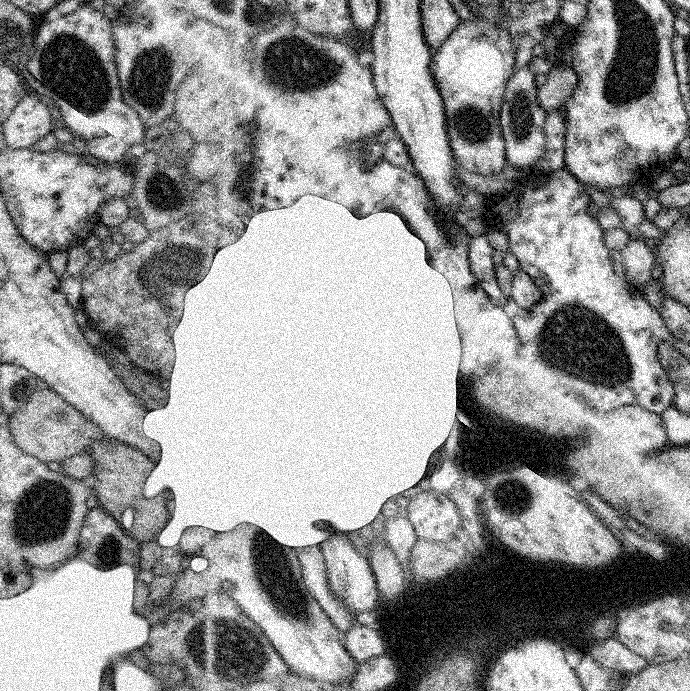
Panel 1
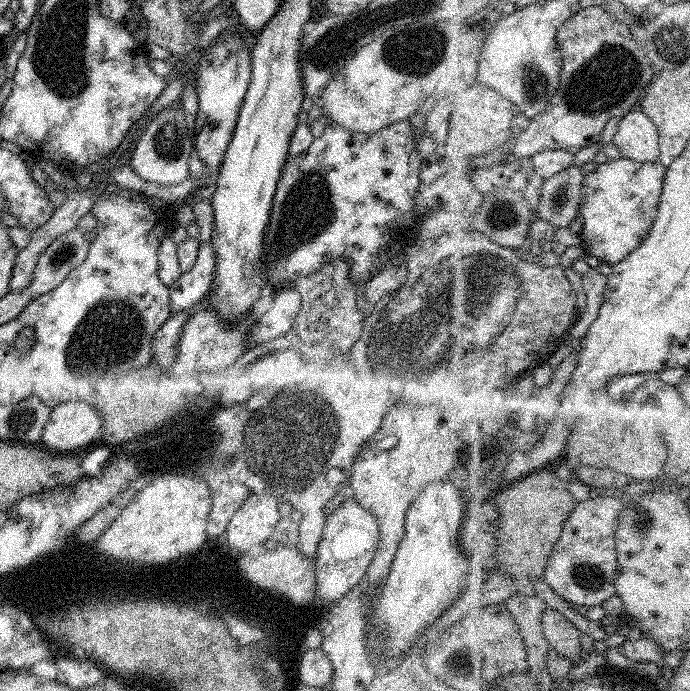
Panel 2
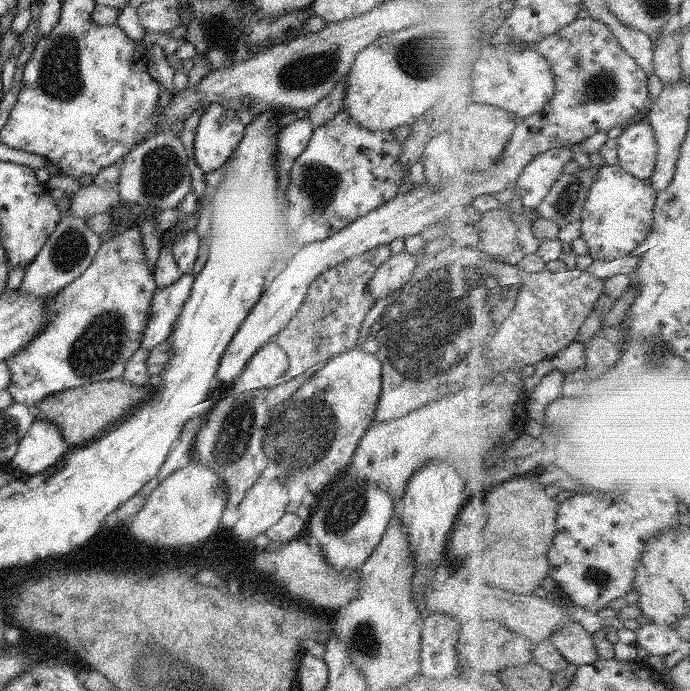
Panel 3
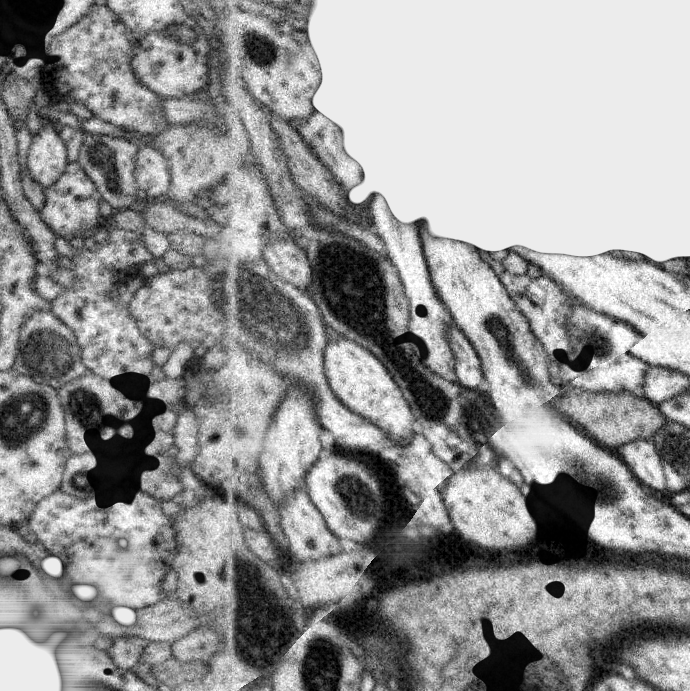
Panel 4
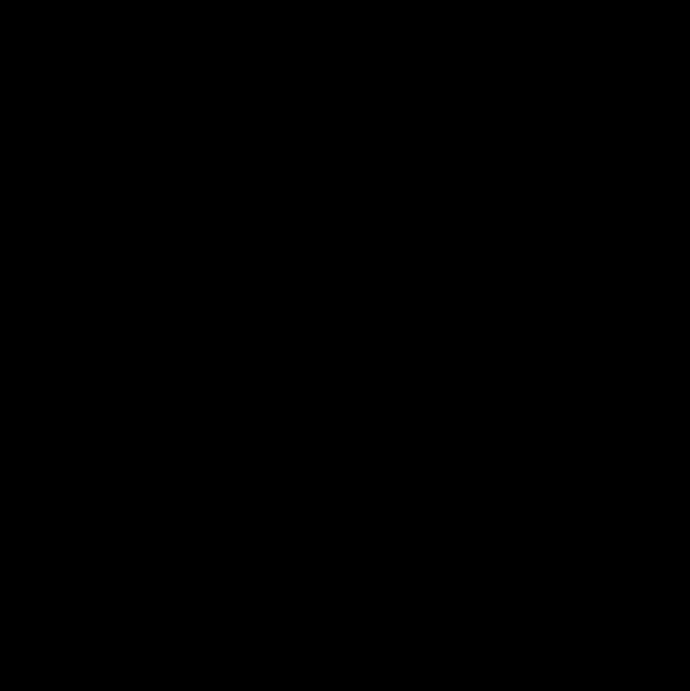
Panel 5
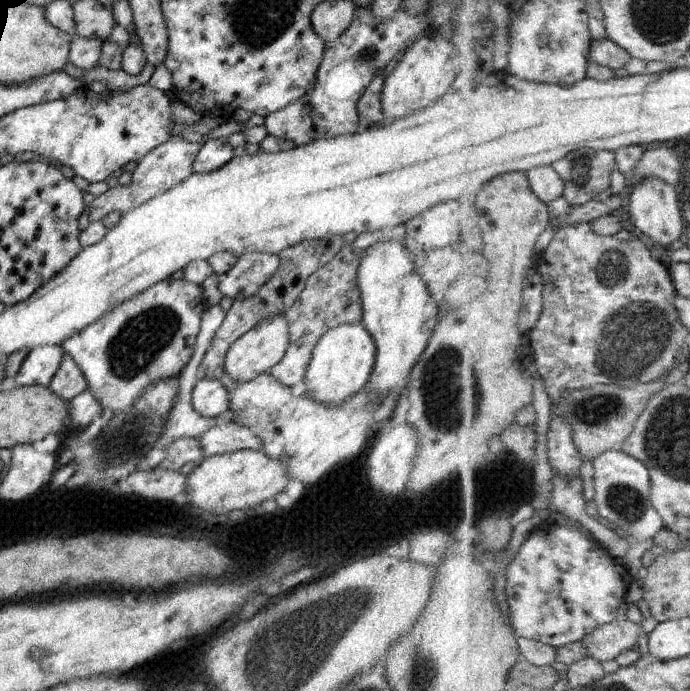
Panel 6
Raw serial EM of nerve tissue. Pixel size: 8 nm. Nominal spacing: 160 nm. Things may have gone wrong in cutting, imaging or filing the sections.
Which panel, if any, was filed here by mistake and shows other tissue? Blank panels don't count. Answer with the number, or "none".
none

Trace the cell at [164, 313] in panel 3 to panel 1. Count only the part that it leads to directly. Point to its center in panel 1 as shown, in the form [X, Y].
[481, 252]

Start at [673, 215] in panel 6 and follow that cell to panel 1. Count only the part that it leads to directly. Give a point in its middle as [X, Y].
[29, 120]

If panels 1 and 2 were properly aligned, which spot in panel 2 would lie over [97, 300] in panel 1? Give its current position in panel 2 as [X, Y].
[569, 310]

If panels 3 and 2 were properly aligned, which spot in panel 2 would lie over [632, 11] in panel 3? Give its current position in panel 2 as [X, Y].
[633, 6]

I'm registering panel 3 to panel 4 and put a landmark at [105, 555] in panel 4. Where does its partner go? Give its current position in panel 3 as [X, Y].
[603, 558]

